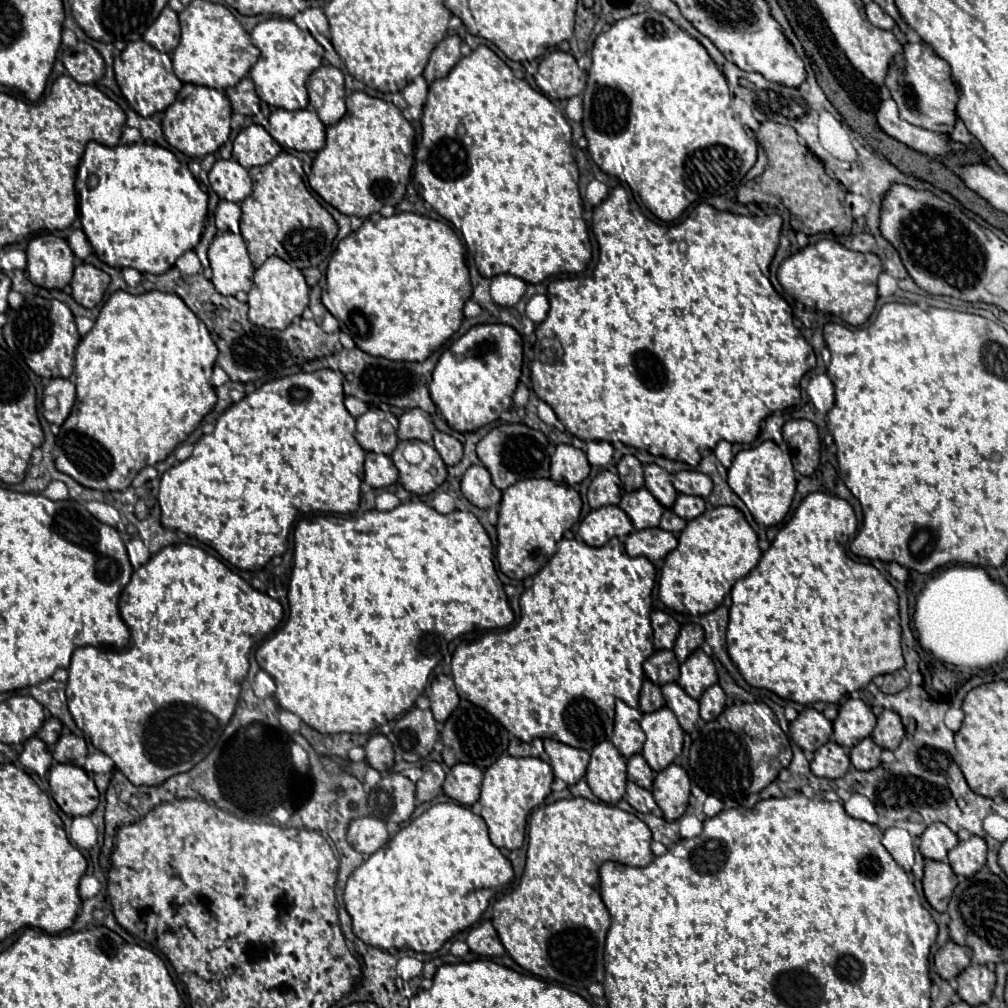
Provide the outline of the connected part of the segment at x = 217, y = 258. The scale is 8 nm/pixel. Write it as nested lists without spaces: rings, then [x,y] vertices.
[[[216,234],[208,248],[208,260],[214,272],[212,284],[222,296],[236,296],[252,288],[254,266],[240,234]]]

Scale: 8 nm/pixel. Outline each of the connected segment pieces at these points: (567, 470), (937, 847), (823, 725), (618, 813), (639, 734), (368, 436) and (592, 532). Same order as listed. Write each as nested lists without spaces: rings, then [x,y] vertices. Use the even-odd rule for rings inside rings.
[[[570,444],[556,446],[556,452],[550,462],[552,480],[556,480],[558,484],[574,486],[574,484],[580,484],[588,476],[588,472],[590,472],[590,464],[582,450]]]
[[[936,822],[920,836],[920,854],[926,860],[948,862],[948,852],[958,844],[958,836],[942,822]]]
[[[806,708],[798,714],[798,718],[790,724],[790,738],[802,748],[816,752],[824,746],[832,736],[832,722],[824,718],[822,712],[814,708]]]
[[[566,798],[566,800],[558,800],[558,802],[552,802],[552,804],[546,804],[546,806],[540,806],[538,810],[534,810],[530,814],[530,820],[528,820],[528,848],[526,852],[526,863],[524,872],[522,874],[522,880],[520,880],[520,886],[514,889],[510,893],[506,893],[495,900],[493,903],[493,915],[492,924],[500,936],[500,942],[504,944],[506,952],[512,956],[512,960],[516,964],[520,964],[524,970],[532,972],[534,976],[540,976],[542,980],[548,980],[548,982],[558,982],[560,986],[564,988],[588,988],[590,984],[596,984],[596,982],[604,982],[604,962],[602,962],[602,952],[604,952],[604,938],[606,938],[606,932],[608,932],[608,926],[610,926],[610,914],[600,898],[600,878],[598,878],[598,870],[604,862],[612,860],[612,862],[620,862],[620,864],[626,864],[626,866],[648,866],[652,860],[654,860],[654,854],[650,850],[650,842],[652,842],[652,836],[650,836],[650,830],[648,826],[636,818],[634,814],[630,812],[624,812],[616,806],[610,806],[610,804],[604,804],[604,802],[590,802],[586,798]]]
[[[616,700],[616,720],[614,720],[614,734],[612,744],[618,748],[618,752],[624,758],[630,758],[632,754],[642,752],[644,744],[644,732],[640,728],[642,712],[626,706],[622,700]]]
[[[370,408],[366,414],[356,418],[356,440],[366,452],[380,452],[390,456],[394,448],[398,446],[396,434],[384,434],[380,430],[382,422],[390,422],[394,428],[398,426],[398,420],[392,412],[382,412],[380,408]]]
[[[602,506],[598,510],[592,510],[580,524],[580,538],[588,546],[604,546],[610,542],[610,538],[624,540],[632,532],[632,522],[626,516],[624,510],[618,506]]]

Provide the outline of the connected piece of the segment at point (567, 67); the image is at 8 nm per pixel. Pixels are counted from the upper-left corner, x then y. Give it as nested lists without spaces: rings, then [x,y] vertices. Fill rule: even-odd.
[[[554,50],[542,62],[534,76],[538,88],[552,100],[572,98],[586,88],[586,74],[578,68],[572,54]]]

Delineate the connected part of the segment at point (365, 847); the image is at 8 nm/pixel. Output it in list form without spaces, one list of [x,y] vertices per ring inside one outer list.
[[[372,816],[356,818],[350,822],[348,842],[352,848],[356,848],[356,852],[370,856],[372,852],[376,852],[378,848],[382,848],[388,842],[386,824]]]

